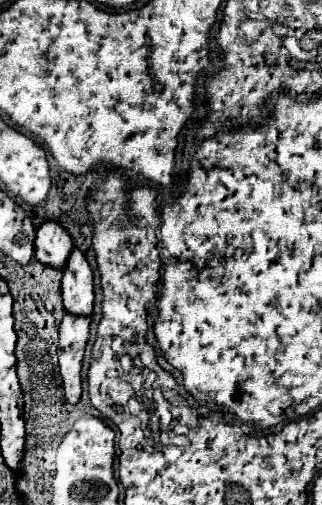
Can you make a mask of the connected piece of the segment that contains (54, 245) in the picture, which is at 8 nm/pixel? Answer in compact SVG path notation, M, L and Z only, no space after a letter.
M46 220L36 230L34 246L34 258L38 258L42 264L62 270L68 254L72 252L72 238L56 220Z

